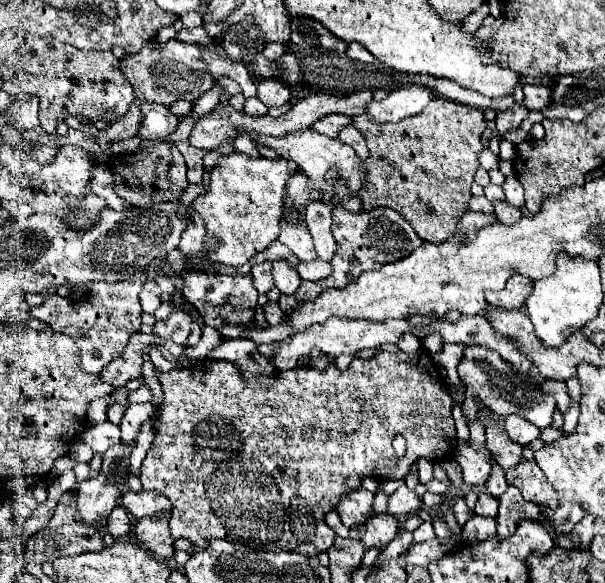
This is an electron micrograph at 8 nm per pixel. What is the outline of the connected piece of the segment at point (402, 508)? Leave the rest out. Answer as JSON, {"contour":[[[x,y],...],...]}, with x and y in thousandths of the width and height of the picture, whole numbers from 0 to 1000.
{"contour":[[[663,832],[646,852],[643,852],[643,880],[653,887],[689,880],[699,870],[699,856],[679,842],[673,832]]]}

